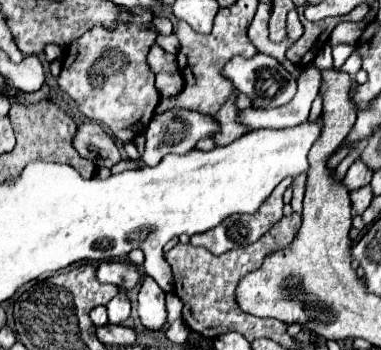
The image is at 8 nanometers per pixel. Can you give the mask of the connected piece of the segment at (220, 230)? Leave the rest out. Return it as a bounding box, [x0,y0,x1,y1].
[190,179,292,255]

